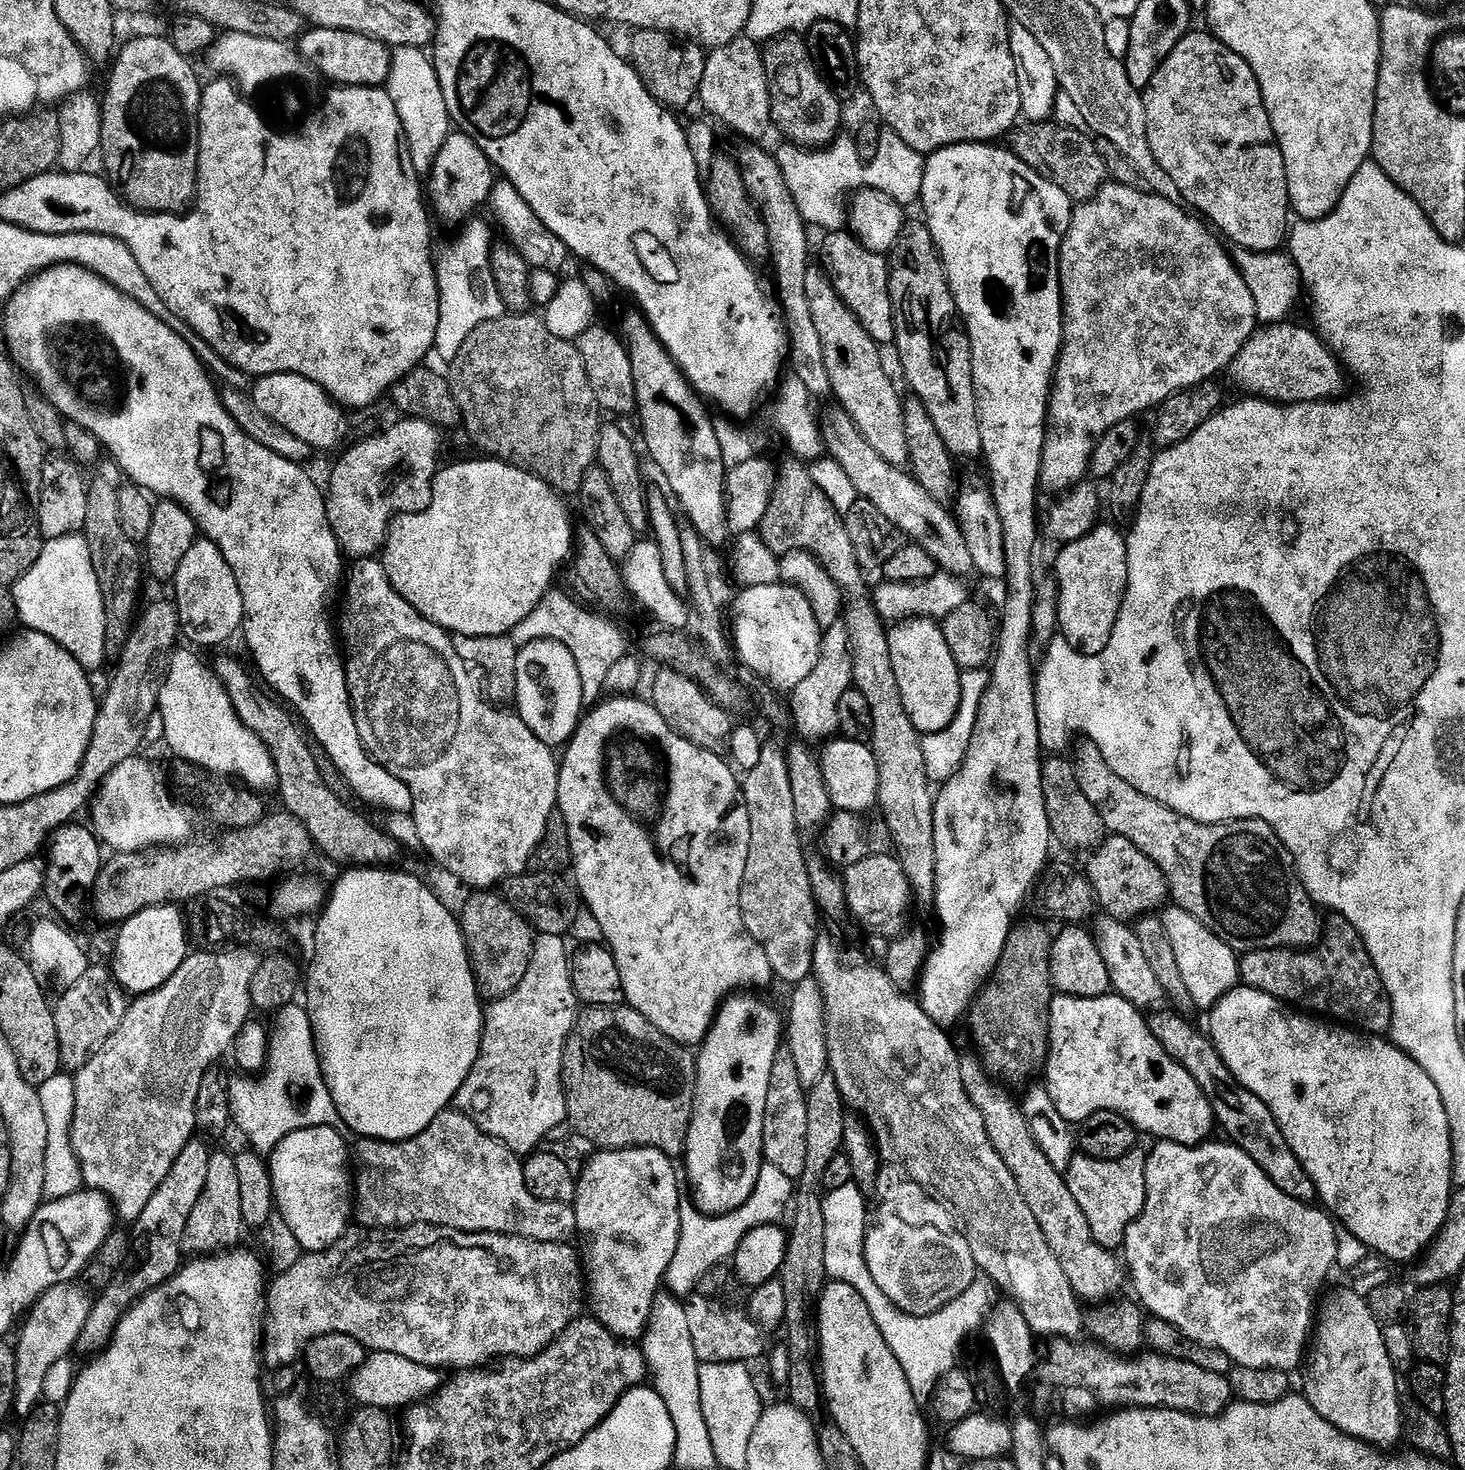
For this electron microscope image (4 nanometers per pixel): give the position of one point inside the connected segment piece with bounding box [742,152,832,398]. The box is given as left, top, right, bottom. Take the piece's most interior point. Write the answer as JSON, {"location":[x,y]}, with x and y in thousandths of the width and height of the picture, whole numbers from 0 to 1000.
{"location":[537,159]}

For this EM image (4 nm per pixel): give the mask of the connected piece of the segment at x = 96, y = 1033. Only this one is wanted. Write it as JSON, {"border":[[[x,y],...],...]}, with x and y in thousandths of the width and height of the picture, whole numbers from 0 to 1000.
{"border":[[[61,657],[56,665],[47,669],[44,673],[44,678],[37,683],[42,722],[44,727],[53,728],[72,707],[79,703],[87,689],[89,678],[74,659],[73,661],[66,657]]]}

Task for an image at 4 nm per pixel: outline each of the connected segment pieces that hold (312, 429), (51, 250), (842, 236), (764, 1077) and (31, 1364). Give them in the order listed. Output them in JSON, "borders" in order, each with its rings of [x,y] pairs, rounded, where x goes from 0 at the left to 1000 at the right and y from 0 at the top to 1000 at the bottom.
{"borders":[[[[188,253],[186,256],[178,256],[171,264],[172,272],[175,278],[182,282],[190,290],[195,290],[198,295],[206,298],[214,306],[218,305],[229,305],[235,299],[238,294],[238,286],[235,284],[235,278],[227,271],[225,267],[217,260],[212,260],[212,257],[206,257],[203,254]]],[[[23,158],[23,161],[25,166],[22,166],[22,174],[25,174],[25,180],[22,180],[22,182],[25,186],[29,185],[31,182],[38,182],[42,180],[52,180],[54,182],[60,183],[65,188],[70,188],[73,193],[78,194],[85,201],[94,205],[100,212],[105,214],[105,216],[108,216],[108,219],[116,222],[116,224],[119,224],[119,227],[122,227],[122,230],[124,230],[128,233],[132,241],[140,251],[146,254],[154,250],[154,245],[145,237],[143,233],[139,231],[132,224],[132,222],[130,222],[126,218],[122,216],[122,214],[119,214],[119,211],[116,211],[116,208],[113,208],[113,205],[111,205],[108,197],[105,197],[105,194],[102,192],[102,189],[100,189],[97,181],[94,181],[94,176],[91,176],[91,173],[89,173],[89,170],[84,165],[74,161],[65,161],[61,158],[51,158],[47,161],[30,161],[27,158]]],[[[569,157],[562,161],[562,177],[564,184],[568,189],[571,199],[575,203],[577,208],[588,219],[594,230],[601,235],[612,233],[612,212],[608,200],[608,180],[603,173],[595,171],[587,165],[581,157]]],[[[502,678],[492,682],[483,704],[475,718],[475,746],[472,753],[472,765],[470,769],[470,800],[475,807],[474,816],[483,826],[494,826],[506,822],[512,815],[522,791],[520,769],[523,761],[523,744],[530,716],[534,712],[534,691],[516,678]]],[[[42,872],[22,888],[18,893],[18,898],[15,903],[14,910],[11,912],[10,925],[10,952],[9,960],[12,964],[16,965],[29,952],[30,939],[34,930],[40,924],[46,923],[48,918],[53,914],[55,906],[58,903],[59,897],[61,896],[62,884],[47,873]]]]}

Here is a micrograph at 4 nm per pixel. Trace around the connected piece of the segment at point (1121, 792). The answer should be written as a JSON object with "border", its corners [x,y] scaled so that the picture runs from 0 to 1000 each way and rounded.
{"border":[[[741,507],[735,514],[733,514],[733,519],[734,520],[734,529],[739,535],[739,540],[741,540],[741,543],[744,543],[744,548],[747,548],[747,551],[749,551],[749,554],[752,554],[752,559],[756,562],[757,567],[774,573],[774,576],[777,576],[777,578],[780,578],[780,581],[782,581],[782,584],[788,586],[796,597],[799,614],[802,617],[810,619],[810,622],[815,622],[815,624],[818,624],[818,627],[820,627],[829,636],[834,638],[834,641],[837,641],[837,644],[840,644],[842,648],[848,649],[856,646],[870,646],[871,645],[896,646],[902,641],[905,634],[905,629],[901,627],[902,618],[896,615],[893,610],[893,606],[890,599],[887,597],[887,593],[885,591],[885,587],[881,581],[881,578],[878,578],[878,576],[874,572],[871,565],[864,559],[861,558],[840,558],[839,561],[818,561],[801,551],[799,551],[799,548],[780,540],[780,537],[774,537],[774,535],[771,532],[769,532],[769,529],[763,529],[763,527],[760,527],[756,517],[752,516],[752,513],[748,509]]]}

